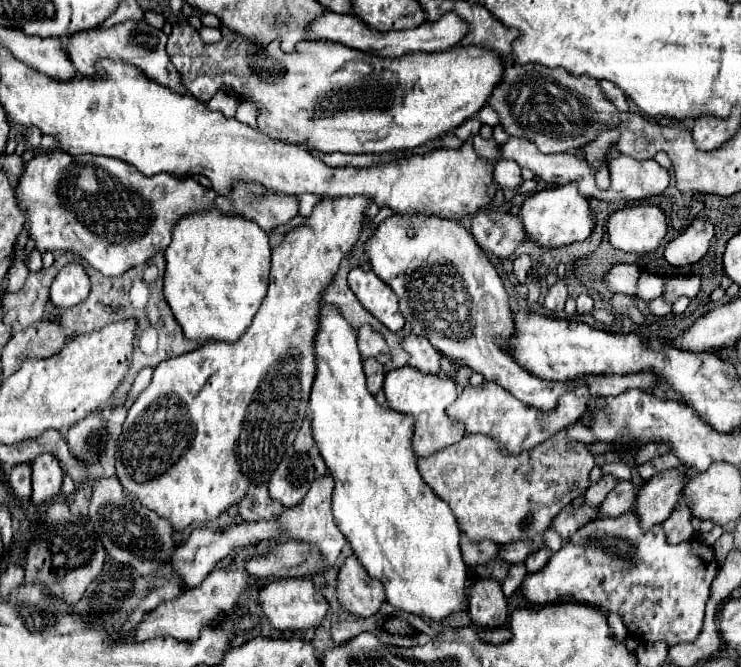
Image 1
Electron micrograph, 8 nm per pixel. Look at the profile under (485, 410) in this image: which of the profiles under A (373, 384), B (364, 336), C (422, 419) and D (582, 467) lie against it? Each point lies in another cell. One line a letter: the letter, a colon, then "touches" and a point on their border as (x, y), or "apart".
A: apart
B: apart
C: touches (455, 419)
D: touches (517, 453)

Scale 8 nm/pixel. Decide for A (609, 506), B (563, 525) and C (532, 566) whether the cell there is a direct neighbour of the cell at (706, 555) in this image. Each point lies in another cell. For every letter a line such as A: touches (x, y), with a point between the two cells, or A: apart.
A: touches (615, 517)
B: touches (582, 526)
C: touches (542, 568)

